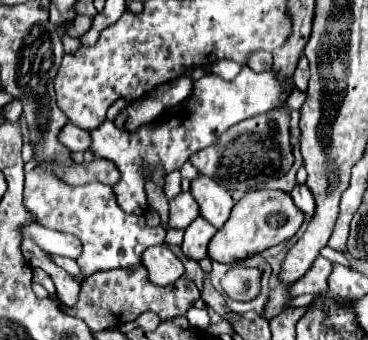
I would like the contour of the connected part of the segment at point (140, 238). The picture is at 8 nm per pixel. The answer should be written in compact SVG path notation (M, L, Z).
M35 168L25 176L25 204L39 216L39 224L59 232L73 234L81 240L83 254L77 258L85 274L97 270L113 270L141 264L141 254L157 244L163 244L163 228L147 226L143 216L127 214L119 208L111 186L91 182L83 186L69 186L51 170Z

